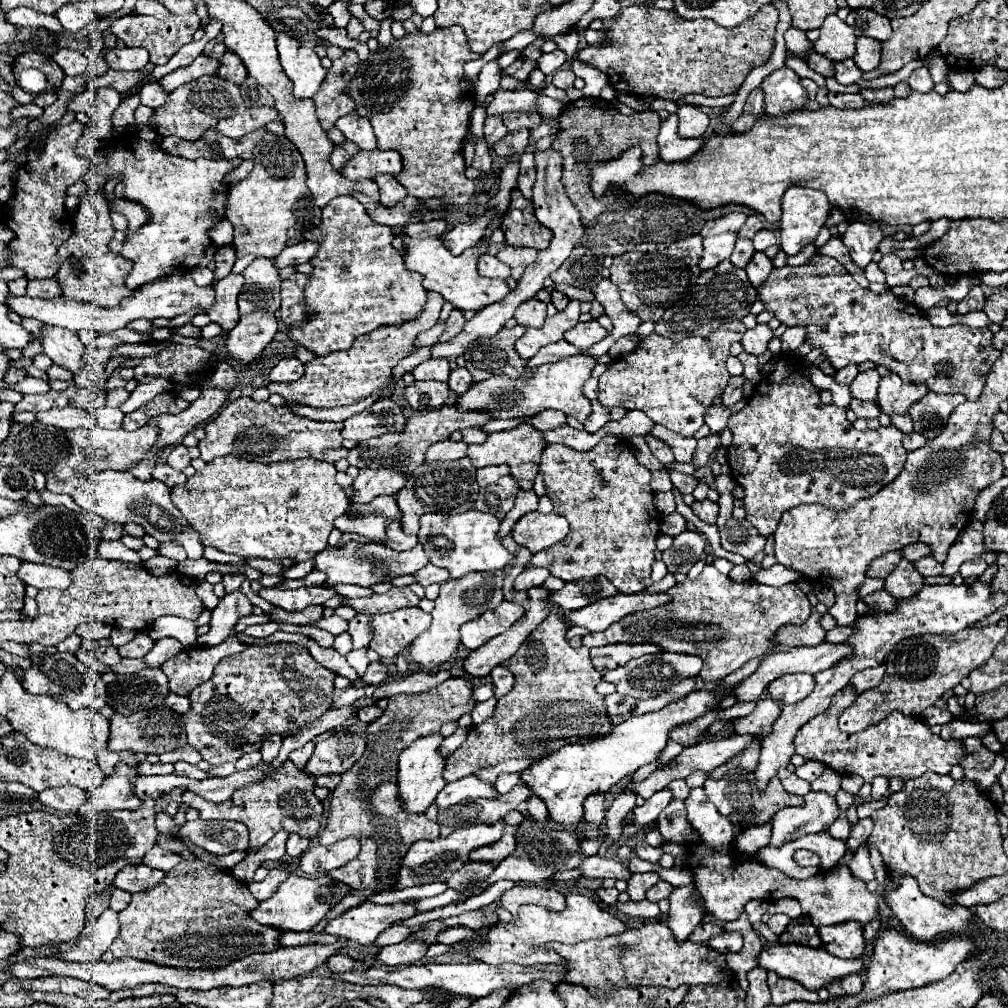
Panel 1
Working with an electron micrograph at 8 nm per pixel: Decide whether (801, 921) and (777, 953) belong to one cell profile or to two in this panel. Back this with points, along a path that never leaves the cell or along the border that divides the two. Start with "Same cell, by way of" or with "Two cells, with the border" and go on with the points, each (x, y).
Two cells, with the border (779, 941), (782, 944), (796, 943), (804, 946), (811, 946), (812, 948), (822, 947)

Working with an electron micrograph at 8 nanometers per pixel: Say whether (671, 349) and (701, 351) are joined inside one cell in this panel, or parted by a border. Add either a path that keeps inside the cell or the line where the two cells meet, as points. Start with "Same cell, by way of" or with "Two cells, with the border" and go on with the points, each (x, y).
Same cell, by way of (687, 344)

